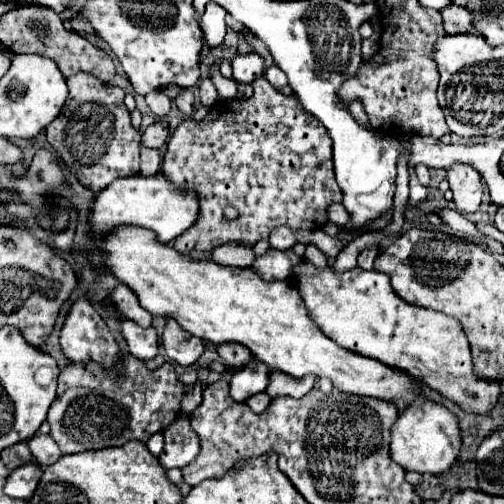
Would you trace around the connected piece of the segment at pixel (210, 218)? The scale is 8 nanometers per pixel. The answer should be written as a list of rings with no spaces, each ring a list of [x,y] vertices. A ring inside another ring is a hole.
[[[257,77],[253,89],[255,93],[249,99],[217,101],[199,123],[185,119],[167,143],[167,153],[161,165],[165,175],[179,187],[197,189],[201,203],[201,213],[195,225],[173,241],[173,247],[179,253],[207,253],[229,241],[255,245],[257,241],[267,239],[271,229],[279,225],[315,231],[327,223],[327,207],[341,201],[341,189],[333,175],[333,141],[325,127],[321,127],[321,121],[313,119],[295,95],[279,93],[265,77]],[[227,205],[239,211],[235,221],[223,217],[223,207]]]

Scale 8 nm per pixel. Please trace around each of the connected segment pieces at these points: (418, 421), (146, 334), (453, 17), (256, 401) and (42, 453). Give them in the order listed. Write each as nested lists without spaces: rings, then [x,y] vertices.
[[[427,399],[403,407],[403,411],[391,427],[389,455],[405,471],[415,471],[421,475],[443,475],[455,465],[459,449],[461,431],[457,425],[457,417],[447,407]]]
[[[123,319],[119,323],[119,329],[129,345],[129,353],[141,361],[149,361],[157,355],[159,351],[159,339],[157,339],[157,333],[153,327],[149,329],[143,329],[143,327],[137,327],[133,321],[129,319]]]
[[[449,5],[449,7],[441,9],[441,15],[443,15],[443,29],[445,29],[447,35],[457,35],[457,33],[473,31],[471,15],[467,11],[463,11],[463,7]]]
[[[259,393],[259,395],[251,395],[249,399],[245,399],[245,405],[247,405],[251,411],[261,413],[261,411],[265,411],[265,409],[269,407],[269,401],[271,401],[271,397],[269,397],[267,393]]]
[[[37,433],[35,437],[29,439],[29,449],[31,449],[33,461],[41,467],[47,467],[61,457],[61,451],[59,451],[57,443],[51,439],[51,435]]]

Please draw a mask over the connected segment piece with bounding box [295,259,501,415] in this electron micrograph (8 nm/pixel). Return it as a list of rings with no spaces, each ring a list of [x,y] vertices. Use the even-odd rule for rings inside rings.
[[[303,259],[295,267],[296,285],[307,303],[311,319],[341,347],[373,357],[393,369],[405,371],[427,387],[457,403],[465,413],[487,415],[501,395],[497,381],[479,379],[473,371],[469,341],[455,317],[405,303],[391,289],[389,277],[379,271],[345,271],[337,275],[331,267],[319,271]]]

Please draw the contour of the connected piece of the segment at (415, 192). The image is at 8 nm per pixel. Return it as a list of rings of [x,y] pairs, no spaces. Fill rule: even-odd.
[[[409,165],[409,177],[411,177],[411,205],[421,203],[427,197],[427,187],[423,187],[415,175],[415,169]]]

